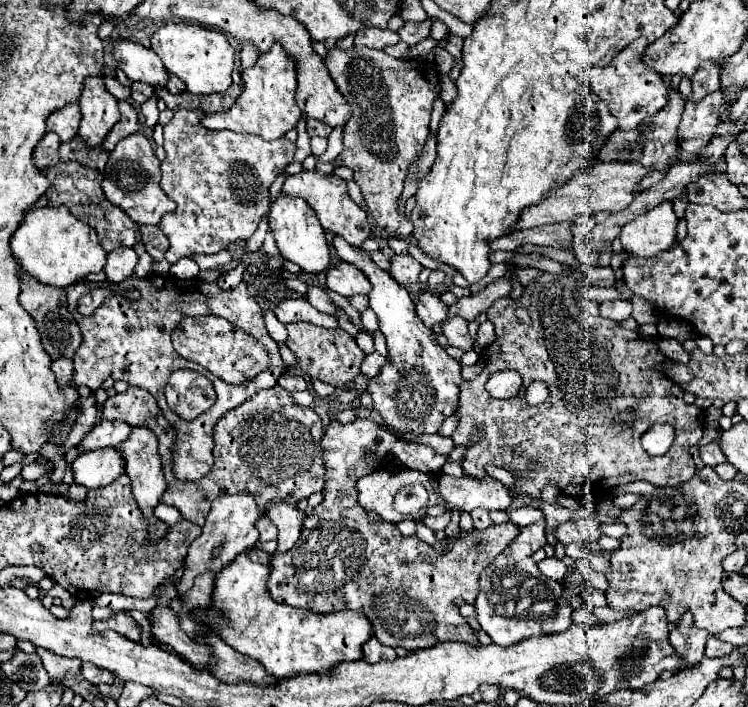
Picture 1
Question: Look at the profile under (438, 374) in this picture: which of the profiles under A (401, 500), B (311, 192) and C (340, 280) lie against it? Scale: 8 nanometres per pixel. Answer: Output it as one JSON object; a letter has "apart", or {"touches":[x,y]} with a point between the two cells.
{"A":"apart","B":{"touches":[348,241]},"C":{"touches":[361,272]}}

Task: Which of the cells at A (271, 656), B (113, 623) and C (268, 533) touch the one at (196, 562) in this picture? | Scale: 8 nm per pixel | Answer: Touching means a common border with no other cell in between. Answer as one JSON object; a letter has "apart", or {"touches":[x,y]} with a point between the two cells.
{"A":{"touches":[234,558]},"B":"apart","C":{"touches":[257,529]}}

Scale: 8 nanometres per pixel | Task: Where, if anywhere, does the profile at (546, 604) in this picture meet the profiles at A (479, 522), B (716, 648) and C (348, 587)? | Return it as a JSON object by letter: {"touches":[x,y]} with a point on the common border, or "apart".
{"A":"apart","B":"apart","C":{"touches":[490,563]}}

